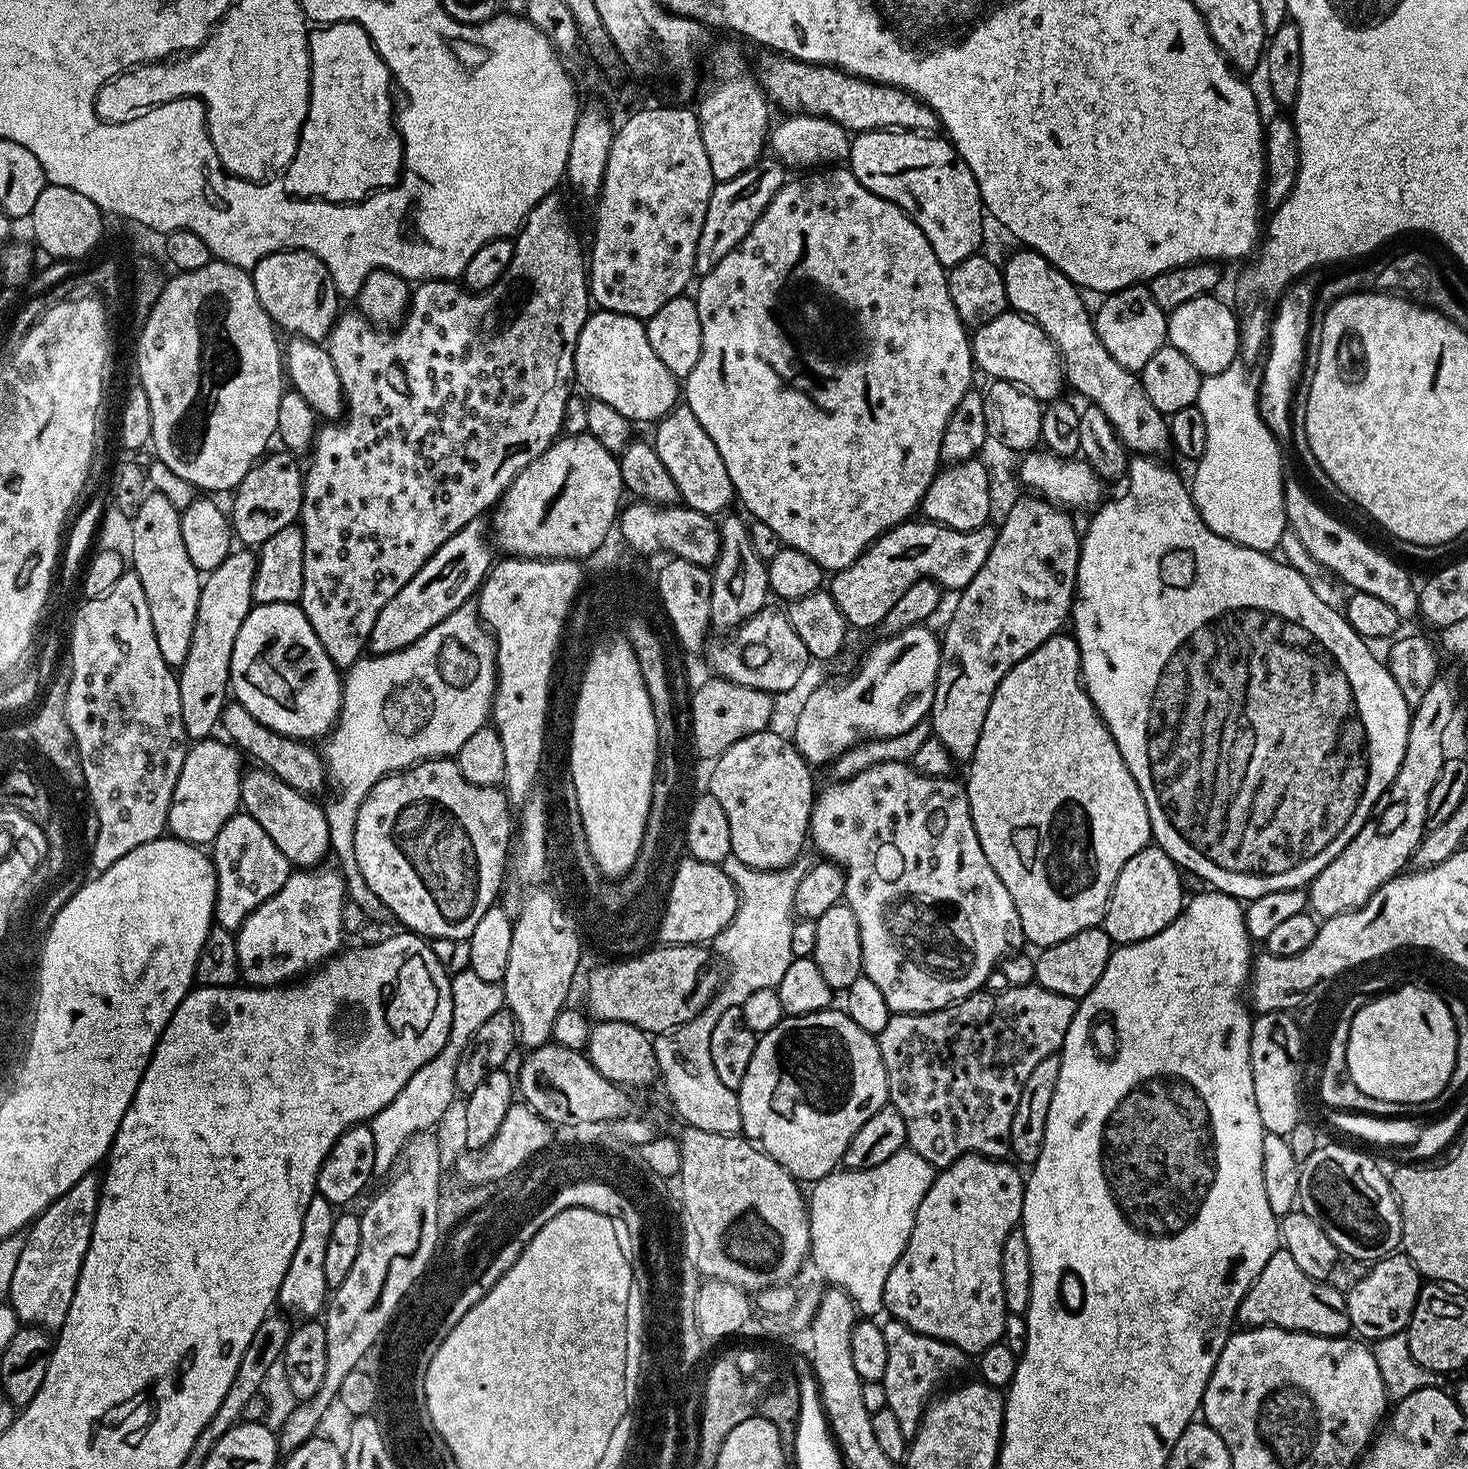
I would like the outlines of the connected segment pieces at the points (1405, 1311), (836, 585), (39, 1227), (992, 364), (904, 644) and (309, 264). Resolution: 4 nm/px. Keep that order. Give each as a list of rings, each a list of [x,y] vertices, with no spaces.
[[[1403,1254],[1383,1256],[1369,1268],[1372,1269],[1352,1289],[1347,1289],[1346,1299],[1348,1301],[1348,1317],[1352,1323],[1351,1331],[1365,1342],[1375,1342],[1382,1338],[1390,1338],[1407,1329],[1422,1287],[1422,1277],[1419,1270],[1412,1265],[1412,1259]]]
[[[921,519],[921,524],[905,522],[897,528],[891,528],[889,532],[883,532],[870,547],[863,552],[850,566],[846,566],[841,572],[831,573],[827,581],[827,591],[831,592],[834,602],[838,602],[838,610],[842,610],[845,620],[853,629],[875,629],[890,614],[894,602],[914,586],[919,580],[935,580],[941,589],[963,588],[982,570],[982,562],[990,555],[990,550],[996,541],[996,528],[985,526],[976,529],[975,532],[959,532],[953,528],[947,528],[944,524],[933,524],[931,520]]]
[[[99,1175],[83,1176],[42,1215],[37,1216],[27,1229],[28,1241],[15,1267],[7,1299],[21,1325],[58,1330],[66,1322],[66,1314],[70,1314],[70,1302],[78,1286],[80,1267],[90,1246],[96,1211],[100,1205],[101,1183]]]
[[[1005,310],[998,318],[979,325],[971,333],[972,359],[980,368],[995,380],[1008,380],[1019,385],[1041,402],[1051,402],[1065,391],[1064,364],[1060,361],[1054,342],[1033,320],[1018,312]]]
[[[927,626],[907,628],[893,636],[880,638],[869,650],[868,657],[861,662],[860,669],[849,680],[844,680],[841,684],[824,684],[805,698],[804,705],[796,716],[796,749],[809,765],[827,765],[855,744],[869,738],[906,734],[906,730],[925,723],[932,711],[939,665],[940,640],[937,633]]]
[[[299,250],[275,252],[263,256],[250,270],[258,302],[266,310],[277,329],[306,340],[323,341],[331,332],[338,315],[338,297],[332,275],[314,254]]]

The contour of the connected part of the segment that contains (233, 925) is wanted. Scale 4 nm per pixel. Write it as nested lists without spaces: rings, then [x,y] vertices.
[[[243,810],[230,817],[222,826],[222,830],[218,830],[216,839],[210,845],[210,855],[212,864],[216,867],[216,914],[214,920],[219,927],[229,930],[241,928],[245,918],[254,909],[262,906],[262,902],[266,902],[271,896],[276,896],[278,890],[282,890],[286,878],[290,875],[290,865],[286,854],[282,854],[282,850],[278,850],[278,846],[274,846],[274,838],[270,838],[270,834],[266,834],[266,830],[262,830],[262,826],[258,826],[256,819]]]

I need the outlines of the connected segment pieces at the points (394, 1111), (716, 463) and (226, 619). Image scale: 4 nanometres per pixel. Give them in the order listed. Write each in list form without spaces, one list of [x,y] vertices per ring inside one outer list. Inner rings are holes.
[[[463,970],[451,977],[452,981],[452,1029],[448,1035],[446,1046],[438,1056],[430,1058],[426,1066],[422,1066],[398,1090],[398,1098],[390,1102],[378,1114],[372,1117],[370,1127],[374,1134],[374,1170],[377,1174],[393,1171],[392,1163],[401,1159],[405,1146],[420,1132],[435,1129],[435,1124],[448,1112],[452,1099],[458,1096],[456,1091],[456,1075],[458,1074],[458,1058],[462,1050],[470,1042],[470,1038],[490,1018],[490,1014],[501,1011],[505,1007],[504,990],[500,984],[485,982],[470,970]],[[392,1168],[392,1169],[391,1169]]]
[[[677,406],[669,410],[655,425],[656,440],[654,447],[658,458],[662,460],[666,471],[678,486],[680,500],[687,507],[698,510],[702,514],[715,517],[716,512],[724,514],[737,499],[736,487],[730,482],[730,474],[726,474],[726,462],[722,462],[722,454],[718,454],[718,446],[702,430],[702,422],[694,418],[694,410],[687,406]]]
[[[233,550],[212,572],[203,577],[198,598],[198,614],[194,618],[194,634],[190,638],[190,654],[186,654],[186,662],[179,665],[178,698],[182,698],[182,726],[185,737],[189,741],[207,740],[217,731],[220,715],[230,696],[230,662],[234,650],[234,638],[238,638],[238,630],[242,630],[242,622],[254,607],[252,587],[256,577],[257,553],[252,550]]]

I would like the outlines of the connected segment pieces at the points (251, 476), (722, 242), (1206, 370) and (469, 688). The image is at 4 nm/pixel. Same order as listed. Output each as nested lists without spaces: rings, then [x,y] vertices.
[[[279,450],[280,452],[274,454],[274,452],[269,453],[268,455],[265,455],[250,471],[247,472],[246,478],[242,480],[242,482],[239,484],[238,488],[235,489],[235,506],[233,511],[230,513],[230,518],[233,525],[233,533],[235,534],[235,537],[237,538],[237,541],[240,543],[240,541],[246,543],[243,545],[246,546],[258,546],[266,540],[266,538],[270,538],[271,535],[276,534],[278,530],[282,530],[282,527],[288,526],[292,523],[295,523],[299,519],[299,514],[301,510],[301,502],[302,502],[302,494],[304,493],[304,482],[303,482],[303,471],[301,468],[301,465],[298,466],[296,460],[297,457],[286,450]]]
[[[775,158],[761,159],[760,163],[747,168],[738,178],[721,180],[712,189],[710,206],[706,210],[706,222],[702,222],[702,234],[698,234],[696,272],[703,274],[714,270],[714,266],[730,250],[734,250],[746,238],[746,234],[758,222],[758,218],[770,206],[774,194],[786,183],[785,165]]]
[[[1209,294],[1190,298],[1190,302],[1182,302],[1182,306],[1167,313],[1167,343],[1173,348],[1182,350],[1182,354],[1186,354],[1190,362],[1194,362],[1194,366],[1204,378],[1222,374],[1231,364],[1237,363],[1240,354],[1238,316],[1235,316],[1218,297],[1219,295]]]
[[[472,602],[458,606],[454,614],[438,622],[434,630],[415,640],[408,648],[379,658],[358,659],[343,673],[340,716],[322,747],[327,779],[331,783],[333,780],[340,787],[340,796],[334,797],[329,804],[325,803],[323,809],[330,830],[330,845],[334,846],[334,856],[336,852],[342,864],[340,868],[345,878],[347,899],[358,905],[369,921],[391,921],[393,914],[382,902],[382,898],[378,898],[378,894],[366,886],[362,870],[358,870],[358,862],[354,858],[354,826],[365,794],[390,772],[410,768],[422,760],[455,757],[466,738],[489,723],[495,692],[496,642],[480,619],[479,607]]]

